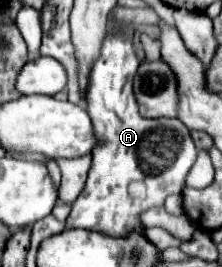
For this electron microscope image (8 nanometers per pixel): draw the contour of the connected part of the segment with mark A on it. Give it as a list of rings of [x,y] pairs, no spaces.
[[[110,21],[110,29],[124,31],[120,35],[106,35],[102,43],[102,53],[92,67],[90,85],[86,91],[86,111],[92,119],[94,137],[98,137],[98,145],[92,149],[92,167],[88,173],[88,181],[84,191],[72,203],[72,211],[66,219],[68,229],[88,229],[98,231],[110,237],[126,237],[128,233],[140,233],[146,227],[140,221],[140,215],[152,207],[162,207],[164,199],[172,193],[180,193],[184,187],[184,179],[190,167],[196,161],[196,147],[190,137],[190,129],[182,125],[176,117],[158,117],[158,119],[144,119],[138,113],[138,105],[132,93],[132,77],[138,69],[138,57],[132,47],[134,25]]]

